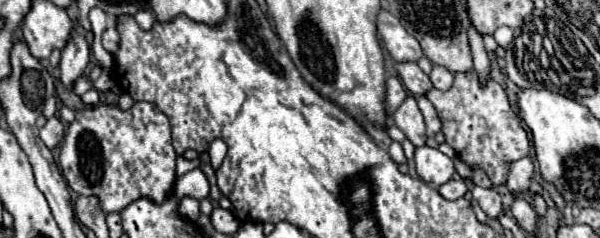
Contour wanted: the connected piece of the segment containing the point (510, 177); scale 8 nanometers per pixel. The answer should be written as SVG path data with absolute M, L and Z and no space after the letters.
M523 157L519 161L509 163L509 173L507 173L507 187L511 193L523 193L529 189L533 177L533 161L529 157Z

